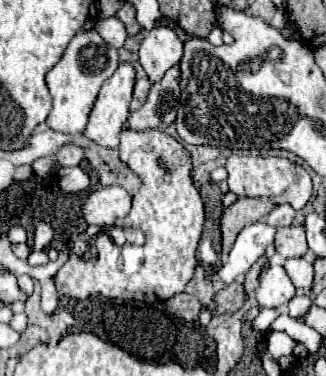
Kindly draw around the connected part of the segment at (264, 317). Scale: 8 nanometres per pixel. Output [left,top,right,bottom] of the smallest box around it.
[253,309,281,331]

